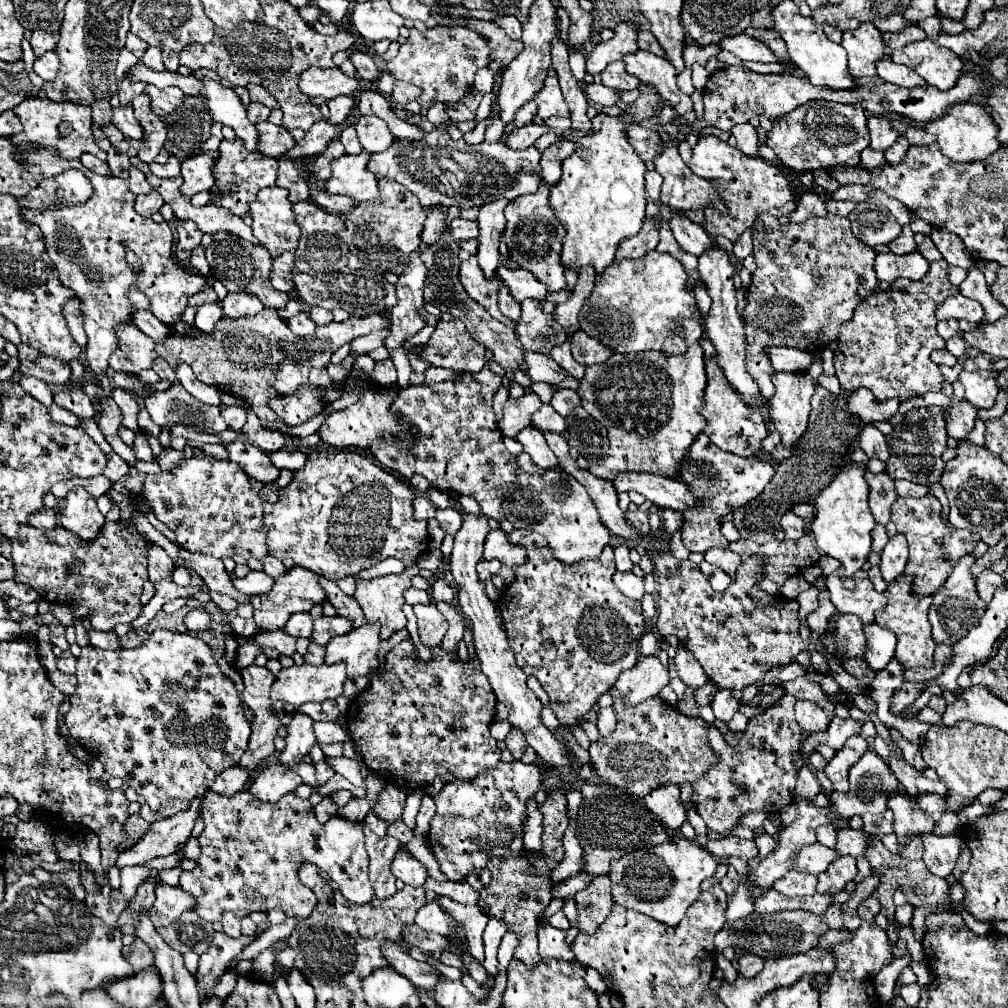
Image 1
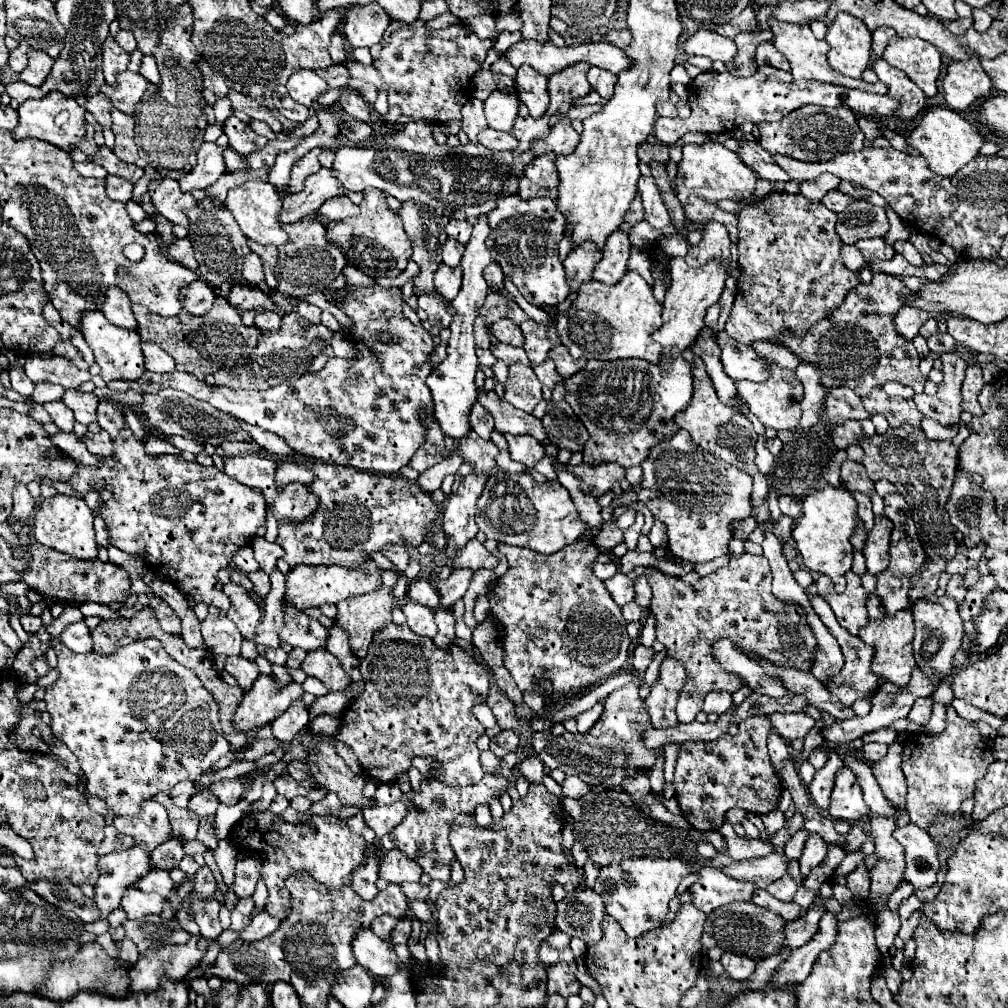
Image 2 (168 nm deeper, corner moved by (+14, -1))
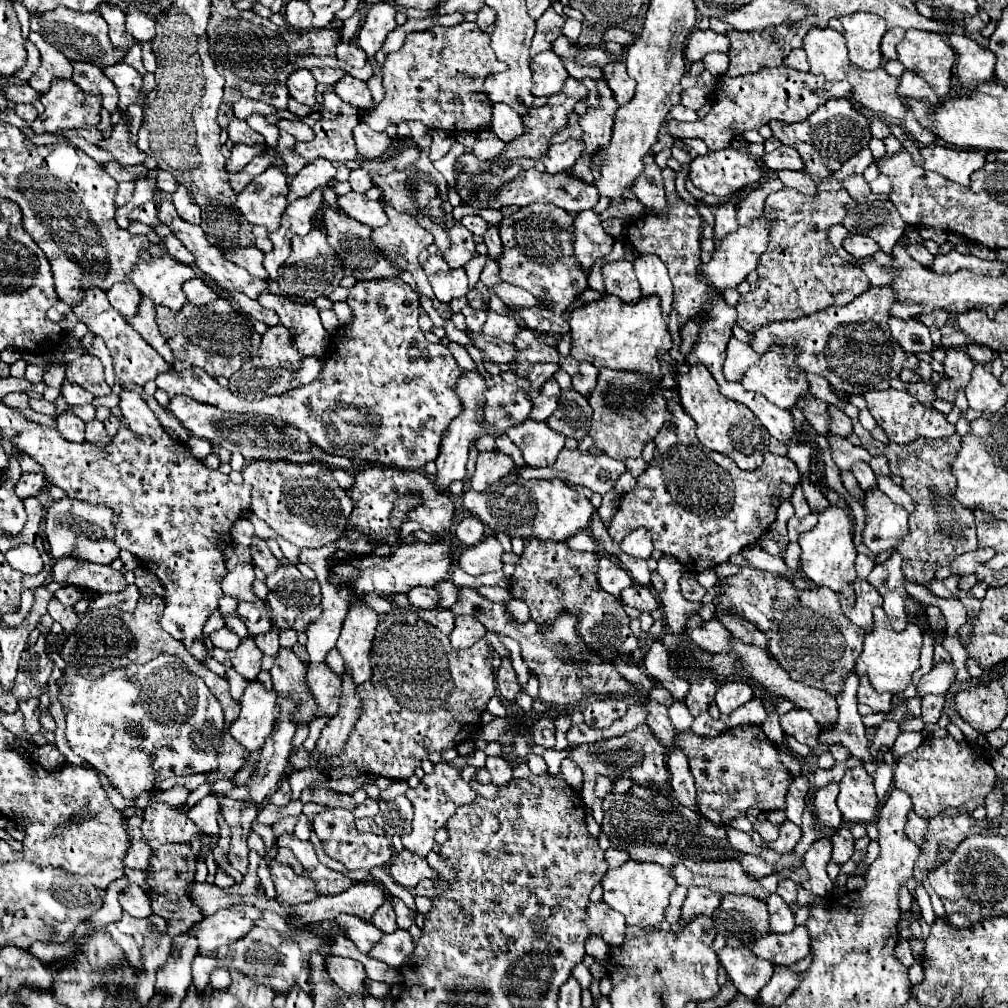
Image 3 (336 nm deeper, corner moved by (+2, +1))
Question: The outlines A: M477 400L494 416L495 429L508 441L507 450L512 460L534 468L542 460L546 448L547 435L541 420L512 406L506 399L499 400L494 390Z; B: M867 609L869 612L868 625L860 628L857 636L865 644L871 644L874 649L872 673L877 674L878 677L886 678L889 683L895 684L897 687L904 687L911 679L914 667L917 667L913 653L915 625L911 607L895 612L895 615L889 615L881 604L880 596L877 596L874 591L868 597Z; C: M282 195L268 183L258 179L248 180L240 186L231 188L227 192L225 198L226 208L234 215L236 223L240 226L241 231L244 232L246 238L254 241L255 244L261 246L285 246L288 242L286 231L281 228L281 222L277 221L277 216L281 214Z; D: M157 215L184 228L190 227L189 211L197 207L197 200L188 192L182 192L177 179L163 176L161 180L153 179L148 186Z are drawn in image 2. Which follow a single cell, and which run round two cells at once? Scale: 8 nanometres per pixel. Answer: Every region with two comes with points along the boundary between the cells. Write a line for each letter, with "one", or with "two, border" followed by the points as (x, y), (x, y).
A: two, border (504, 435), (507, 432), (514, 434), (528, 433), (544, 448)
B: one
C: one
D: one

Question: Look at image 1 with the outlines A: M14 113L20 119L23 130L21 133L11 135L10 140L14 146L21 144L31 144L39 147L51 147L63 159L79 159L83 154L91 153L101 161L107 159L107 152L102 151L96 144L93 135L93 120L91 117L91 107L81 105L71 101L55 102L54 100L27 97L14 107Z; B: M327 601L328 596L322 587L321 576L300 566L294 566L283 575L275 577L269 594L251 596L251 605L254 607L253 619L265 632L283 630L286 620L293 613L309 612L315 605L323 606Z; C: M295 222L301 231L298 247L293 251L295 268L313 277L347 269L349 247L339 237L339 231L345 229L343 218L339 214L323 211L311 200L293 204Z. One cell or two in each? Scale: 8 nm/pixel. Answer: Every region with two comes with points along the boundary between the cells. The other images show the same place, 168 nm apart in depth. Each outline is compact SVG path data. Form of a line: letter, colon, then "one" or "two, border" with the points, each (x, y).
A: one
B: one
C: one

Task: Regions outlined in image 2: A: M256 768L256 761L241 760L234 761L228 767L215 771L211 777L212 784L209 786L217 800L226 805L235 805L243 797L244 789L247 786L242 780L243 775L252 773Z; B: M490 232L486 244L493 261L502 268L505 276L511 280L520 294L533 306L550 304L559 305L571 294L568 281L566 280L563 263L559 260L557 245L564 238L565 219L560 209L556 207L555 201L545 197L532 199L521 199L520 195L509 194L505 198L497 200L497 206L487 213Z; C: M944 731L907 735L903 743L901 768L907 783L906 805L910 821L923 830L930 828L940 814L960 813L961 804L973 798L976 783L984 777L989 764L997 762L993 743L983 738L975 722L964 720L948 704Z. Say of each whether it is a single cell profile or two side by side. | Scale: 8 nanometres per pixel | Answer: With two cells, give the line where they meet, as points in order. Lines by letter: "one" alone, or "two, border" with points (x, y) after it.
A: two, border (242, 776), (238, 775), (229, 779), (222, 779), (212, 784)
B: one
C: one

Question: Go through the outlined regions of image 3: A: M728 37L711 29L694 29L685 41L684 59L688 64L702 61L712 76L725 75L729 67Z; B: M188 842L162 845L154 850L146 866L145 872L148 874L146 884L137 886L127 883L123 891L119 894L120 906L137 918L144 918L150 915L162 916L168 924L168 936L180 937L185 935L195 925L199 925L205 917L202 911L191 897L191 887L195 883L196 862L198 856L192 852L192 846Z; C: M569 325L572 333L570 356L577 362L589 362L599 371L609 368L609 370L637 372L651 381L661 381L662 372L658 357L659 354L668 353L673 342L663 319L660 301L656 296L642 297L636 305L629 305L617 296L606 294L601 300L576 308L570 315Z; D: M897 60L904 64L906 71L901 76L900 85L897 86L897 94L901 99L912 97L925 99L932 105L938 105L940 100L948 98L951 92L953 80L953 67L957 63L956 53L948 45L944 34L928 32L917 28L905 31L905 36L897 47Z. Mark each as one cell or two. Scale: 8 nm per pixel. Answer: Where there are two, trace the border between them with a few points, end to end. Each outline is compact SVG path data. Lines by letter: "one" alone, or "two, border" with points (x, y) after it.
A: two, border (726, 53), (711, 51), (701, 60)
B: two, border (141, 887), (149, 899), (152, 914)
C: one
D: two, border (906, 70), (917, 73), (940, 99)

